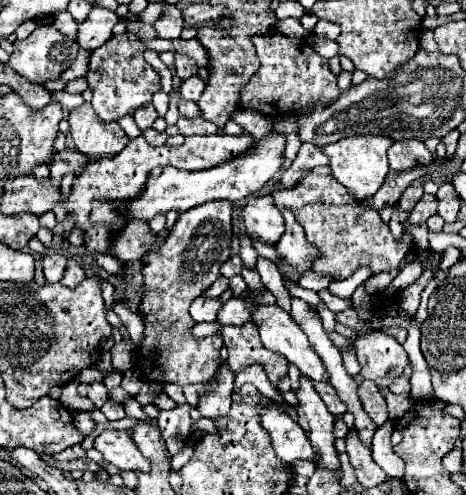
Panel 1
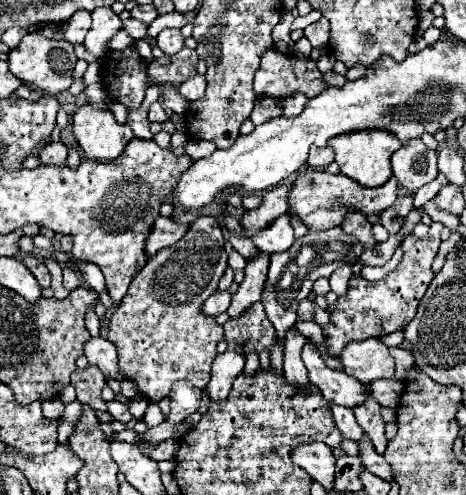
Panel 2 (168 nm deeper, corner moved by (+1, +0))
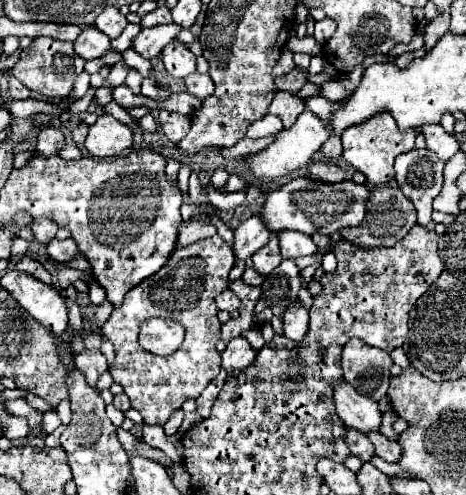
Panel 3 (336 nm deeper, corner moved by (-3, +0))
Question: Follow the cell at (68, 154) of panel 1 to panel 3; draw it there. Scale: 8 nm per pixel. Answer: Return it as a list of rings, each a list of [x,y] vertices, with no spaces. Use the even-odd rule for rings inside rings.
[[[52,126],[40,128],[40,132],[38,132],[38,152],[36,154],[46,156],[46,158],[54,156],[62,148],[62,144],[64,144],[64,136],[58,128],[52,128]]]

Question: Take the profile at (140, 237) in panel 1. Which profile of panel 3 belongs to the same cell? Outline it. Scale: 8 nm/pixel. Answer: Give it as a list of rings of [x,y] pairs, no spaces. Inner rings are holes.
[[[188,220],[188,222],[182,222],[182,226],[180,226],[178,246],[188,246],[188,244],[194,244],[208,236],[214,236],[214,234],[218,234],[214,224],[200,222],[200,220]]]

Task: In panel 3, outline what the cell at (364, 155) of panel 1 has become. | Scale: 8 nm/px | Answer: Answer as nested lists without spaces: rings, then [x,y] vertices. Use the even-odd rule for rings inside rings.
[[[384,110],[376,116],[372,116],[368,122],[362,122],[362,124],[356,124],[356,126],[350,126],[344,130],[344,134],[342,134],[344,154],[342,156],[346,158],[346,162],[350,162],[356,170],[360,170],[366,176],[368,184],[380,186],[380,184],[394,180],[394,160],[398,154],[410,152],[414,148],[414,138],[416,138],[414,130],[400,132],[392,114],[388,114]]]

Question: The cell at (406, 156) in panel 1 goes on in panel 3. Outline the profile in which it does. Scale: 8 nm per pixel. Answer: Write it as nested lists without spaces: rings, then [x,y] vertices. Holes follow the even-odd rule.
[[[410,150],[396,158],[394,170],[402,194],[418,210],[418,224],[426,226],[432,214],[432,200],[442,190],[444,162],[430,150]]]

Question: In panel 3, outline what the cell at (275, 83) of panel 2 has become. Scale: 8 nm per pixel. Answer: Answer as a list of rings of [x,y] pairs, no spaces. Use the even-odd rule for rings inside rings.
[[[294,70],[286,76],[276,78],[276,88],[284,90],[284,92],[290,92],[290,94],[296,94],[304,84],[306,84],[306,78],[304,78],[302,70]]]

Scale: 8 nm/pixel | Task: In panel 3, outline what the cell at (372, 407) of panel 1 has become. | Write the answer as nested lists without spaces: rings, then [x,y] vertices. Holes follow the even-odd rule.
[[[368,434],[370,442],[374,444],[376,448],[376,454],[386,460],[386,462],[398,462],[400,456],[402,456],[402,448],[398,442],[392,442],[388,440],[384,434]]]

